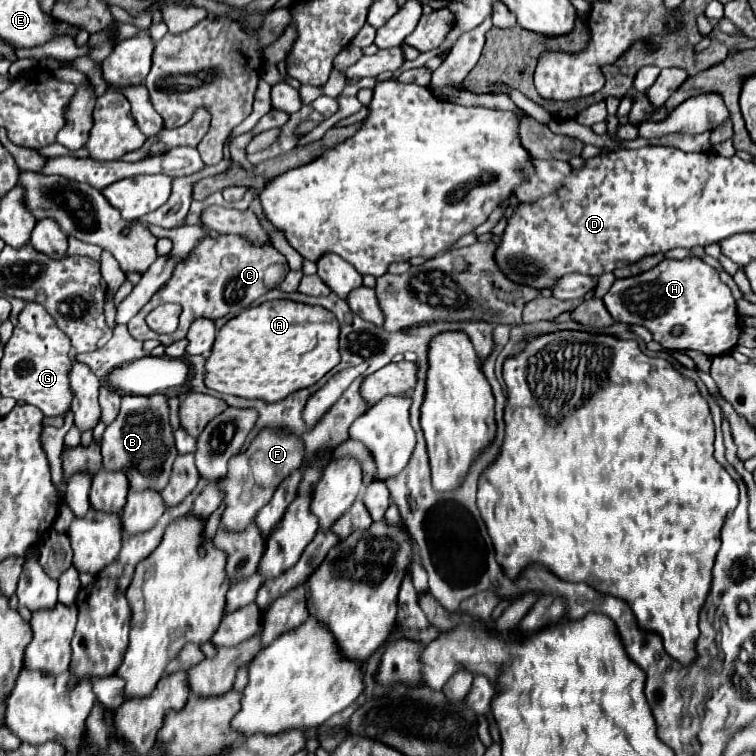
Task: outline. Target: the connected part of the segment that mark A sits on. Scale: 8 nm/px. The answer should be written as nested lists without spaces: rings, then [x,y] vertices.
[[[267,301],[259,307],[241,311],[237,317],[229,319],[219,331],[209,359],[205,361],[205,385],[219,393],[231,393],[243,399],[263,399],[265,403],[277,403],[289,393],[315,385],[325,373],[329,373],[339,363],[337,349],[337,319],[333,313],[321,307],[303,305],[295,301]]]

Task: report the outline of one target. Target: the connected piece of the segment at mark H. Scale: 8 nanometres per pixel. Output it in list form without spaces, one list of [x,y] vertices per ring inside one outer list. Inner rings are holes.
[[[697,257],[683,261],[665,259],[637,277],[617,279],[603,297],[603,303],[615,321],[647,327],[653,339],[671,351],[697,349],[715,357],[729,353],[737,345],[739,317],[731,289],[719,279],[713,267]],[[673,325],[683,325],[685,331],[673,337]]]

